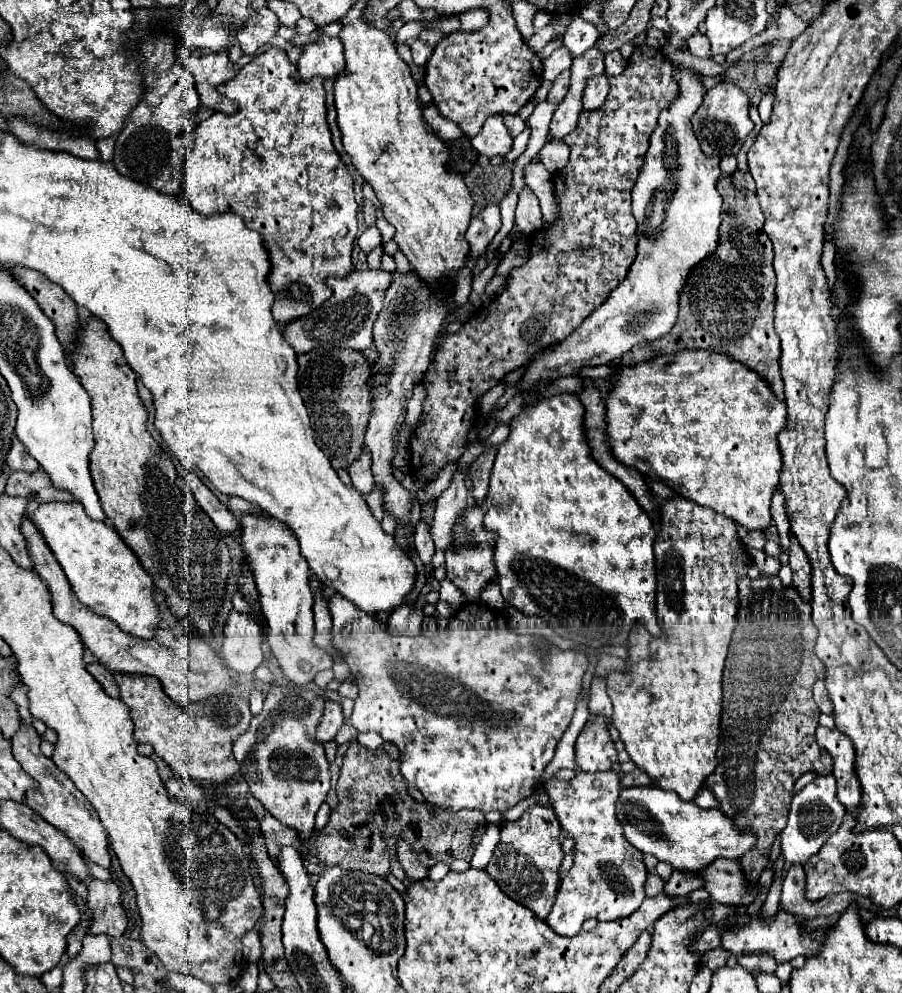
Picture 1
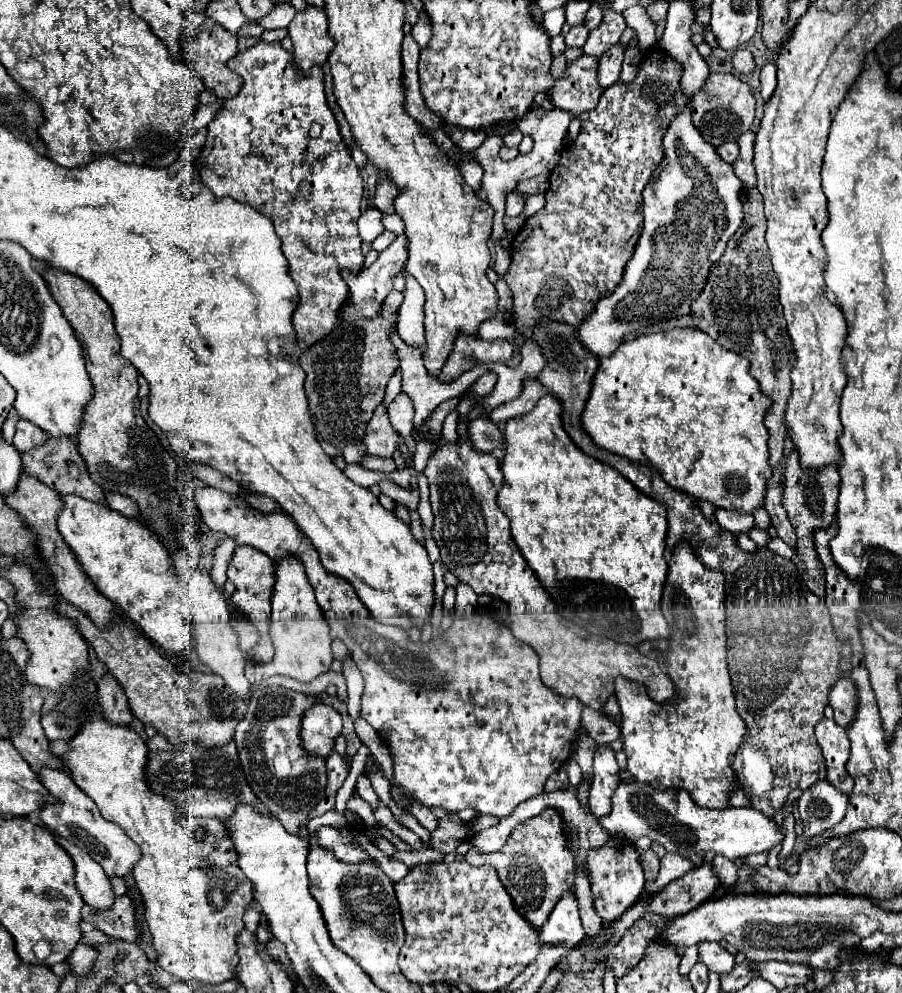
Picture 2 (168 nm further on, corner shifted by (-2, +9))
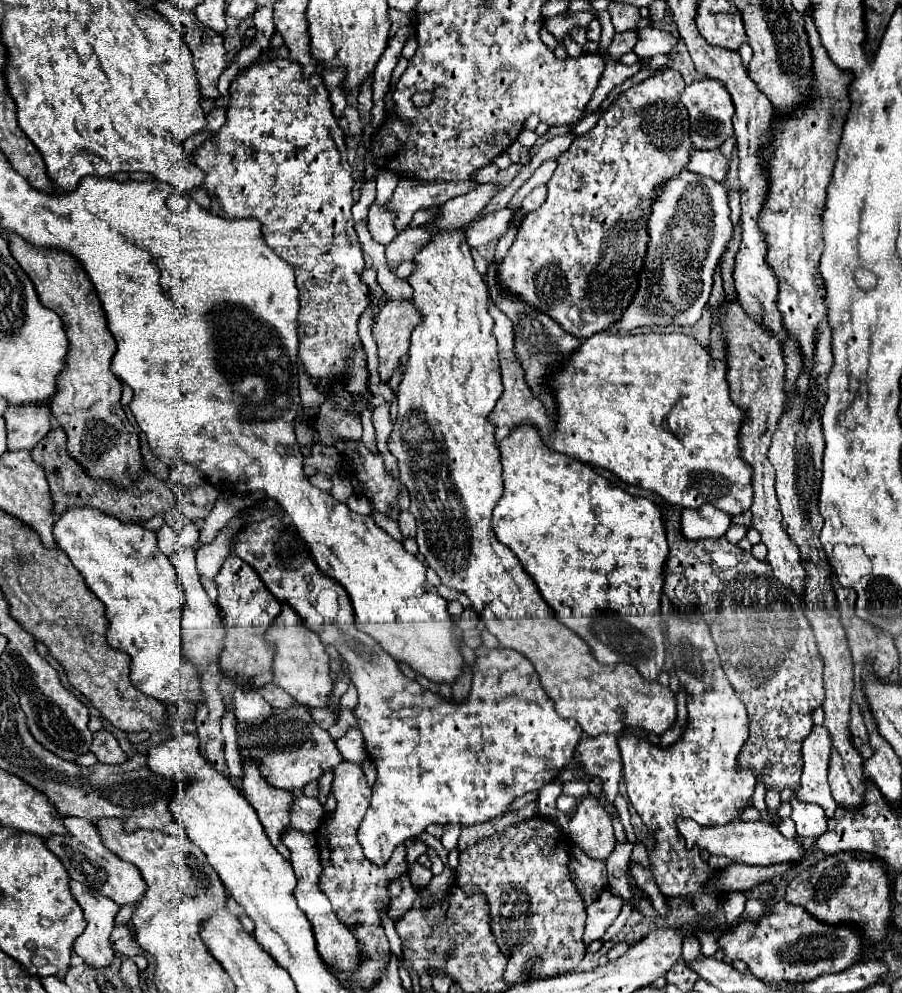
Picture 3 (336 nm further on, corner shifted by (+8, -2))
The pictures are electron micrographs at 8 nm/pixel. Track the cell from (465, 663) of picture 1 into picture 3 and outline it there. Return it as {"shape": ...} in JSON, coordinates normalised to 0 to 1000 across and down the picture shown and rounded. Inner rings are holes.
{"shape":[[[307,519],[283,525],[263,537],[258,557],[287,577],[292,587],[309,605],[320,607],[331,617],[336,627],[356,641],[358,650],[369,650],[387,668],[389,684],[398,698],[398,708],[391,714],[391,720],[402,738],[409,764],[418,774],[411,813],[398,833],[398,849],[409,867],[425,871],[431,867],[440,851],[467,841],[478,829],[509,829],[520,833],[555,823],[564,819],[564,813],[573,803],[586,797],[598,797],[624,776],[624,772],[633,766],[646,736],[640,726],[624,724],[615,718],[613,708],[602,698],[593,672],[584,662],[569,654],[540,654],[533,650],[527,654],[522,696],[511,708],[502,704],[496,706],[487,698],[469,694],[462,686],[445,678],[442,668],[429,656],[425,656],[414,641],[396,635],[391,629],[391,611],[387,599],[374,585],[358,579],[336,553],[329,553],[329,557],[320,561],[312,561],[307,557],[307,545],[312,543],[316,531],[316,525]],[[360,593],[369,595],[371,599],[374,611],[369,619],[360,619],[351,611],[354,599]]]}

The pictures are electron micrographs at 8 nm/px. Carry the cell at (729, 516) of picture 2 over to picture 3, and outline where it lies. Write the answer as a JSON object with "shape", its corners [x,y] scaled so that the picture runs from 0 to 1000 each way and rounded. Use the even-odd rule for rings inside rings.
{"shape":[[[779,509],[777,515],[757,513],[755,517],[755,535],[762,543],[799,543],[804,541],[810,529],[810,521],[804,515],[795,515],[795,511]]]}

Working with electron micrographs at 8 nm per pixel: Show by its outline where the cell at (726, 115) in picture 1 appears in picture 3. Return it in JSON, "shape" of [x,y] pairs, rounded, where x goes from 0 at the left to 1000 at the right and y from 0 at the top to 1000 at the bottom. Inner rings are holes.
{"shape":[[[779,80],[771,82],[759,88],[755,94],[755,104],[764,112],[764,140],[766,140],[766,154],[768,152],[788,152],[795,150],[802,142],[813,138],[813,102],[808,100],[808,94],[804,92],[802,84],[795,84],[793,80]]]}

